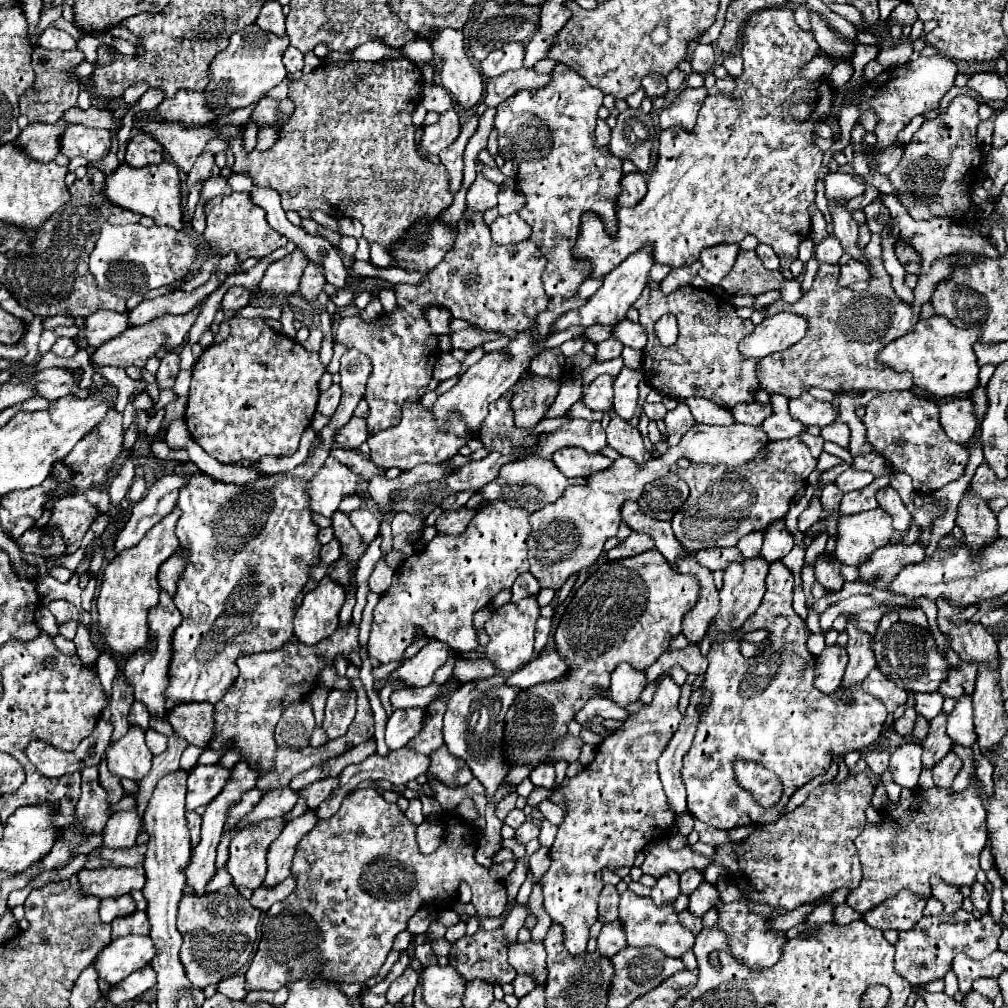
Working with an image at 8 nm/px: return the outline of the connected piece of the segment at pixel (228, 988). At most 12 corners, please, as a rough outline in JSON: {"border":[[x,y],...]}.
{"border":[[243,975],[223,979],[217,987],[229,999],[241,1001],[245,993]]}

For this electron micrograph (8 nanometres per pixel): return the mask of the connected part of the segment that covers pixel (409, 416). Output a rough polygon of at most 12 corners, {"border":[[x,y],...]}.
{"border":[[405,403],[399,425],[367,439],[381,469],[443,463],[467,441],[457,419]]}

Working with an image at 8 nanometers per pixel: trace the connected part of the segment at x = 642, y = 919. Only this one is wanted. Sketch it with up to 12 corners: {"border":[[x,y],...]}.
{"border":[[621,893],[627,945],[681,957],[695,935],[673,903]]}

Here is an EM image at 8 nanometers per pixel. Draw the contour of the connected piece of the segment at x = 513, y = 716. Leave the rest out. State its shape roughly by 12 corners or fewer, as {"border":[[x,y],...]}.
{"border":[[657,549],[603,563],[553,637],[569,671],[523,689],[505,763],[547,763],[621,663],[645,671],[697,579]]}

